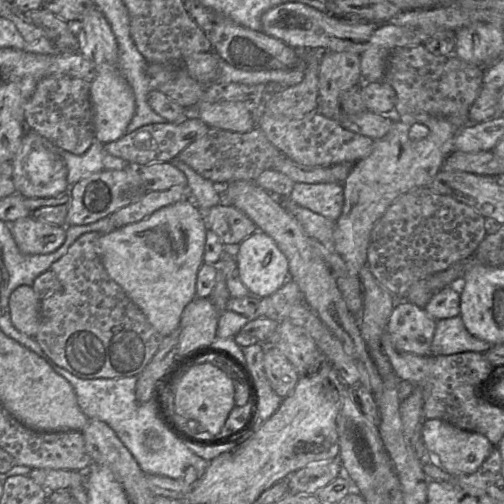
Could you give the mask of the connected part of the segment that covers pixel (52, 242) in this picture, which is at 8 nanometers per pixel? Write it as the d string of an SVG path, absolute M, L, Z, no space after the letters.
M31 215L20 218L9 226L19 251L25 255L52 253L66 239L66 227L39 221Z

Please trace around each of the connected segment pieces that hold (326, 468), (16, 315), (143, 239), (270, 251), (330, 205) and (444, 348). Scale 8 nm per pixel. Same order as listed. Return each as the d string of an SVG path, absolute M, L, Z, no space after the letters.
M339 458L312 463L287 477L289 492L316 494L342 473L343 468Z
M31 286L17 287L9 297L9 311L13 326L28 337L34 338L40 324L40 303Z
M191 199L182 200L175 204L163 207L149 217L121 228L114 229L111 232L103 233L97 241L97 253L108 275L115 281L126 293L126 295L142 310L151 325L163 336L166 337L172 333L178 326L182 312L187 304L196 297L196 280L199 268L204 263L204 247L206 242L206 233L208 227L204 212L202 212Z
M261 231L245 238L235 248L241 281L250 295L272 295L289 278L288 260L274 240Z
M295 183L289 196L284 198L334 222L340 217L344 203L341 183Z
M460 316L439 320L428 355L451 355L461 352L485 353L492 345L471 335Z

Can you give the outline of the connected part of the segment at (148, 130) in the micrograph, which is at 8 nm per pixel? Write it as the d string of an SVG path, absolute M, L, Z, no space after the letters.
M190 116L180 123L164 122L147 124L126 133L116 141L103 144L112 156L129 162L132 166L172 162L189 144L205 135L209 126L196 116Z

